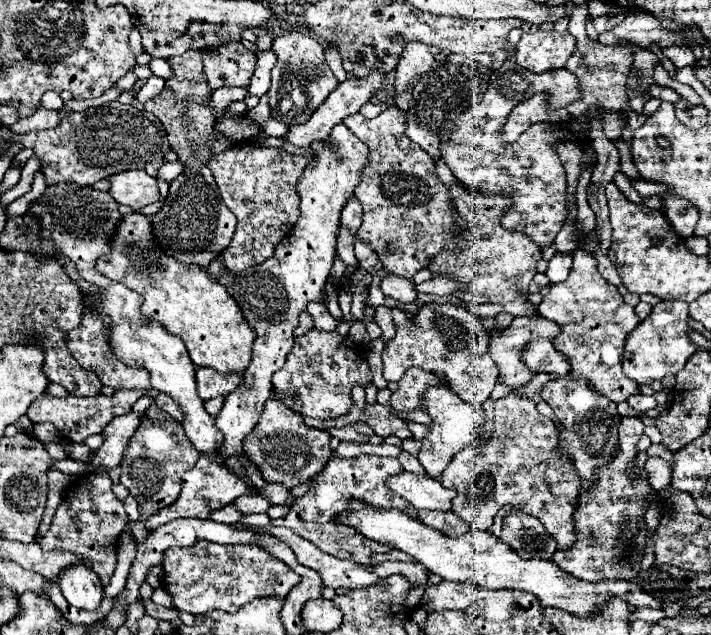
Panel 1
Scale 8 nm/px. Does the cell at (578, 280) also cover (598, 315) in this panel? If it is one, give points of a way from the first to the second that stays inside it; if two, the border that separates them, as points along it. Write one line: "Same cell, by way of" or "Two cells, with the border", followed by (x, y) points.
Same cell, by way of (587, 310)

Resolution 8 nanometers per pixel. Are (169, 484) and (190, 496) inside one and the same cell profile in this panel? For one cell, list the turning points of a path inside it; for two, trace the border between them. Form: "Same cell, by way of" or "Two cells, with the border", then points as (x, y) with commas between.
Two cells, with the border (160, 511), (162, 508), (170, 507), (170, 504), (173, 504), (178, 499), (182, 489), (181, 477), (184, 475), (184, 472), (194, 467)

